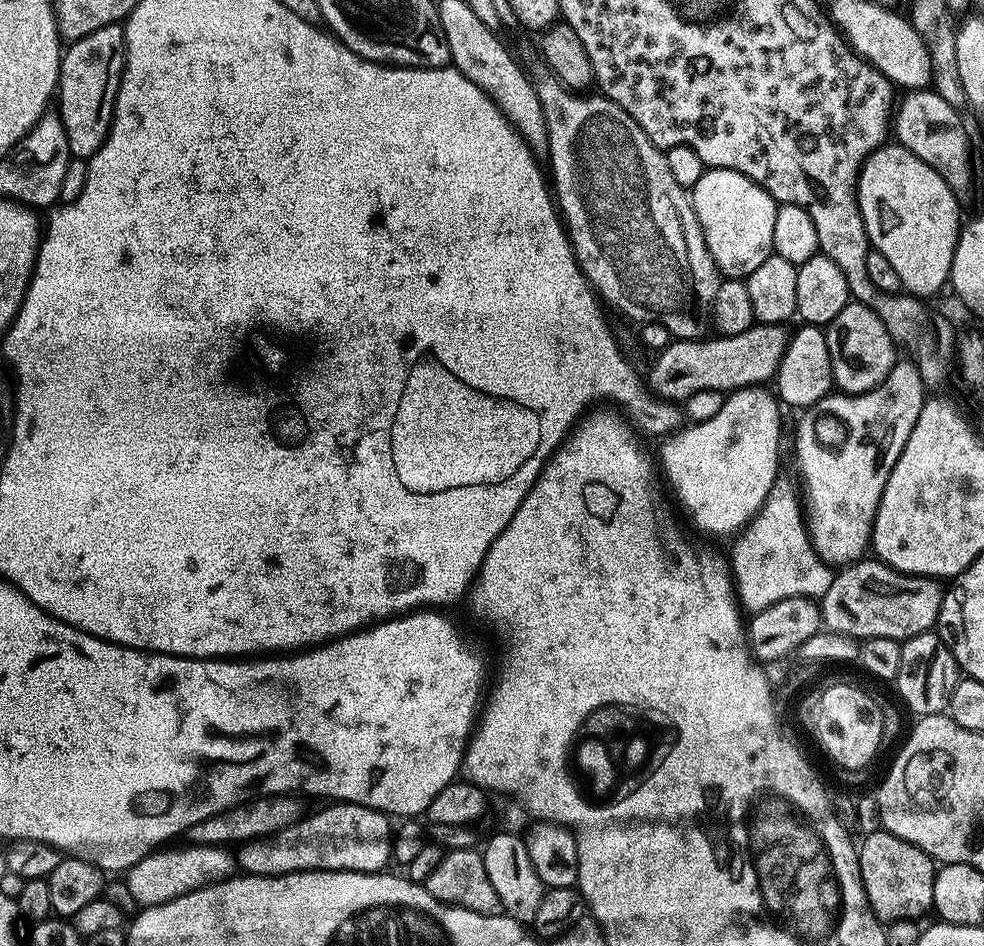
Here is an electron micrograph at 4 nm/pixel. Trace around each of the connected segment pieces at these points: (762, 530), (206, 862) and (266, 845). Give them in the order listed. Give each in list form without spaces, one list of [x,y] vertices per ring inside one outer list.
[[[773,487],[771,494],[765,497],[763,504],[754,516],[744,524],[741,536],[732,544],[732,568],[730,576],[734,581],[734,591],[742,605],[743,611],[755,614],[774,606],[774,602],[782,602],[786,598],[823,598],[826,590],[832,585],[833,569],[823,561],[806,552],[802,540],[806,538],[806,530],[802,523],[802,508],[792,497],[788,488]]]
[[[187,846],[188,848],[168,848],[165,852],[149,851],[127,869],[128,892],[140,906],[165,904],[185,892],[204,888],[207,884],[219,884],[233,875],[234,860],[224,853],[220,846]]]
[[[332,802],[329,803],[327,805],[329,808],[324,808],[321,810],[321,812],[316,812],[313,814],[313,816],[309,816],[305,815],[303,818],[299,819],[298,821],[296,821],[296,823],[289,825],[287,828],[283,828],[281,829],[279,832],[273,832],[271,835],[268,835],[266,837],[264,837],[263,839],[254,839],[254,840],[246,840],[244,843],[241,843],[239,845],[238,850],[240,850],[240,860],[239,860],[239,856],[238,856],[238,864],[240,867],[240,864],[243,869],[243,871],[245,873],[247,873],[247,875],[249,876],[285,876],[286,874],[290,874],[291,872],[379,872],[381,870],[387,869],[387,864],[388,864],[388,860],[389,860],[389,864],[390,864],[390,855],[393,853],[394,850],[394,844],[393,841],[388,841],[388,824],[385,819],[385,817],[383,815],[381,815],[381,813],[377,812],[375,808],[363,808],[362,805],[360,804],[346,804],[343,802]]]

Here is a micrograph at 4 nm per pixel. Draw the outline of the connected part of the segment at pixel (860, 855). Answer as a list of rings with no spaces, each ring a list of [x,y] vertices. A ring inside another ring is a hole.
[[[887,830],[867,833],[863,839],[864,841],[859,841],[858,844],[856,861],[860,867],[860,881],[864,887],[864,893],[877,920],[881,922],[887,922],[887,920],[916,920],[919,916],[926,915],[927,912],[931,913],[933,911],[934,878],[937,870],[937,865],[932,857],[926,855],[917,844],[906,842]]]

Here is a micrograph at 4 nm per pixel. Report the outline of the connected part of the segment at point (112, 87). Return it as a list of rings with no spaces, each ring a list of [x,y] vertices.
[[[106,24],[86,34],[80,40],[73,40],[63,49],[60,57],[60,78],[58,115],[66,130],[69,153],[76,158],[90,158],[102,146],[112,126],[112,111],[116,105],[116,85],[124,71],[124,29],[120,24]]]

